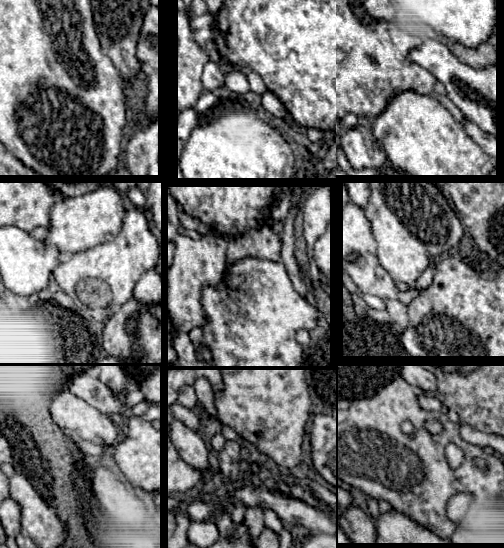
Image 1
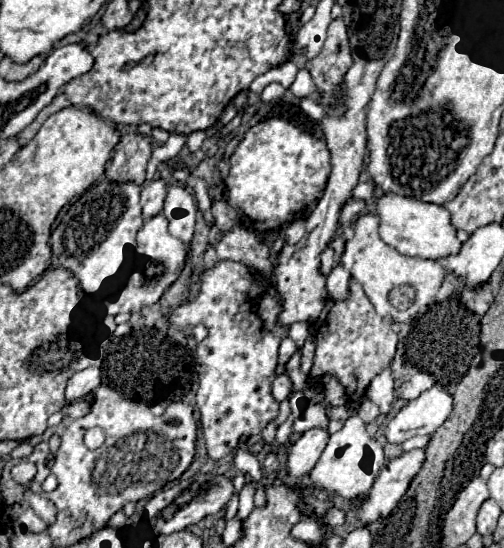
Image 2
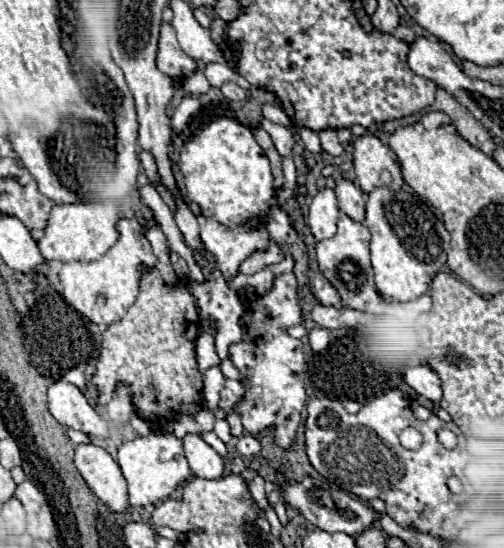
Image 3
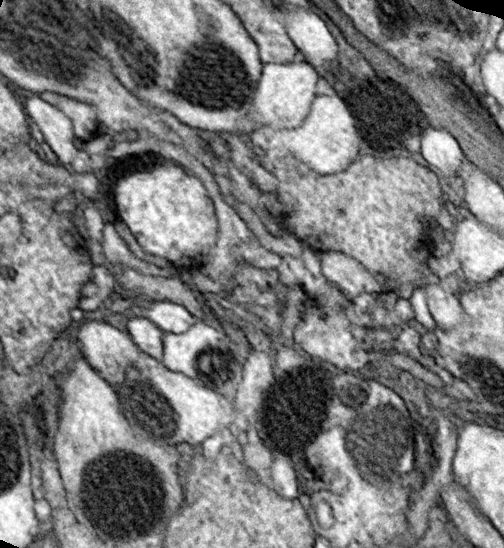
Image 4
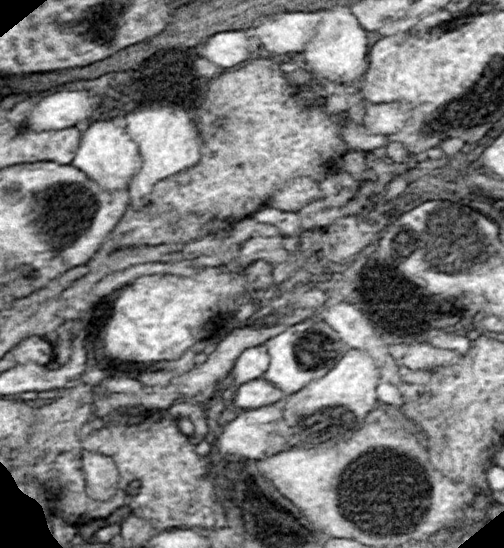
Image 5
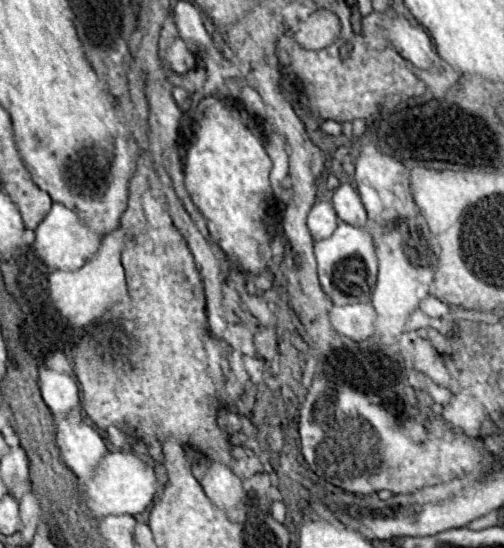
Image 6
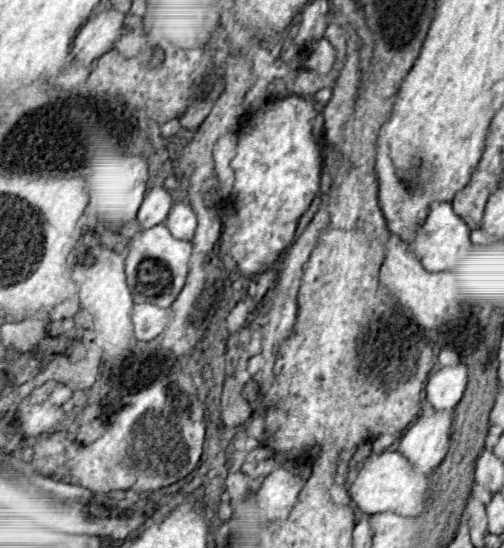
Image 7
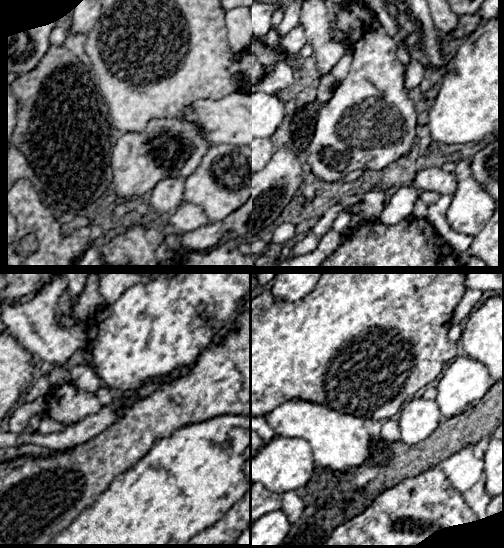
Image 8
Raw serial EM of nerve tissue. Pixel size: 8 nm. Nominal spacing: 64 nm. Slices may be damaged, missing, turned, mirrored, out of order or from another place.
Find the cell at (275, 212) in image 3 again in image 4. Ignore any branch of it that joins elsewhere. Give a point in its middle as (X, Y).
(204, 283)

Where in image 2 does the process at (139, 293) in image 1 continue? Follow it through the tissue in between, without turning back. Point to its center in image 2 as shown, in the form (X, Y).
(336, 283)

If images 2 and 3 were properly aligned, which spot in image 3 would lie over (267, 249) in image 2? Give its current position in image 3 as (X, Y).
(236, 249)

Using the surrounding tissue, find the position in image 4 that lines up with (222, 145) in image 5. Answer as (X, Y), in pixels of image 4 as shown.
(351, 187)

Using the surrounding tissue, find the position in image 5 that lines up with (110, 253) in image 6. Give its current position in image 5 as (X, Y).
(146, 176)

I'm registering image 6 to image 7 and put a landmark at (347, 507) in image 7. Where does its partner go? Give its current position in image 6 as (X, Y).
(156, 507)

